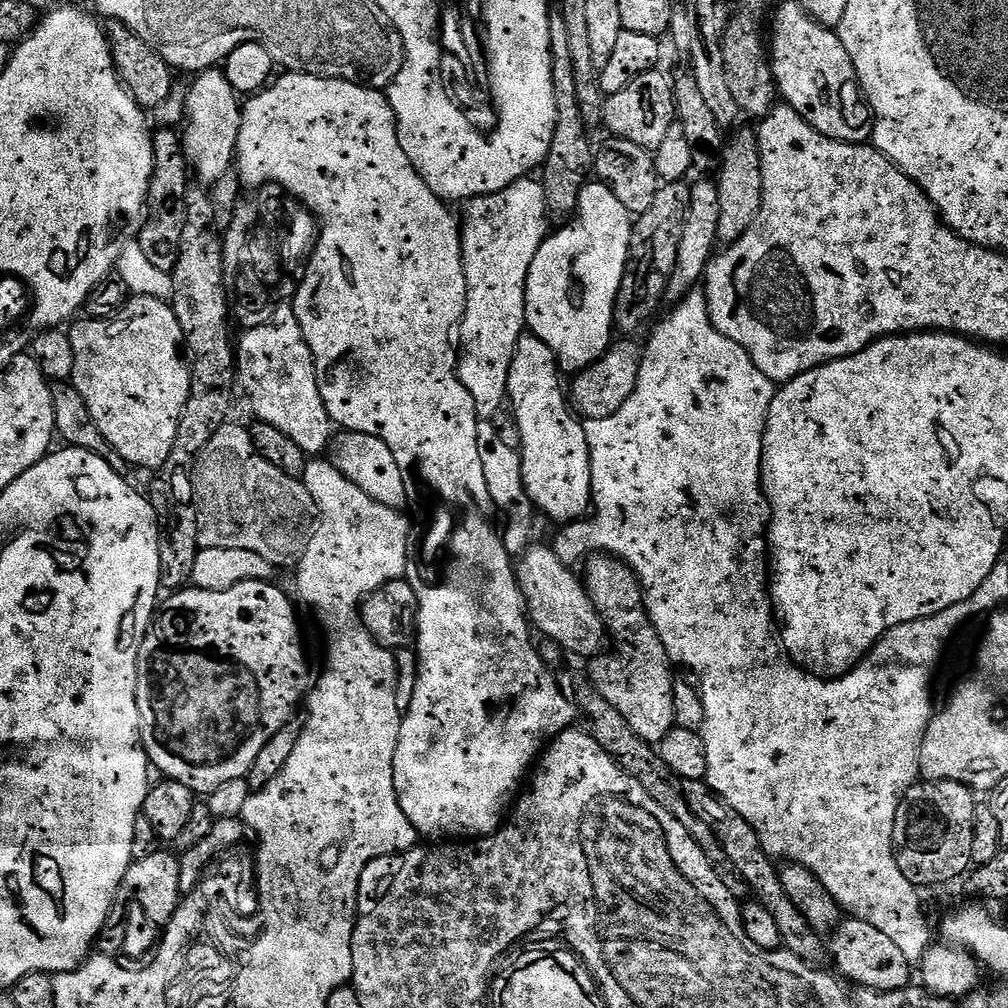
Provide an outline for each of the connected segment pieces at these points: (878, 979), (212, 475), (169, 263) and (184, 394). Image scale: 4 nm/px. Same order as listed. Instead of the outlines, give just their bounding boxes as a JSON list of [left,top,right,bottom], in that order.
[[830,918,913,994],[192,422,320,569],[138,128,190,274],[68,296,192,469]]

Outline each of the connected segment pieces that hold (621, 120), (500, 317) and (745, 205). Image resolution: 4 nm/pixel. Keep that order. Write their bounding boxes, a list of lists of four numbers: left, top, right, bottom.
[[603,70,676,150],[456,178,550,422],[718,126,764,246]]

